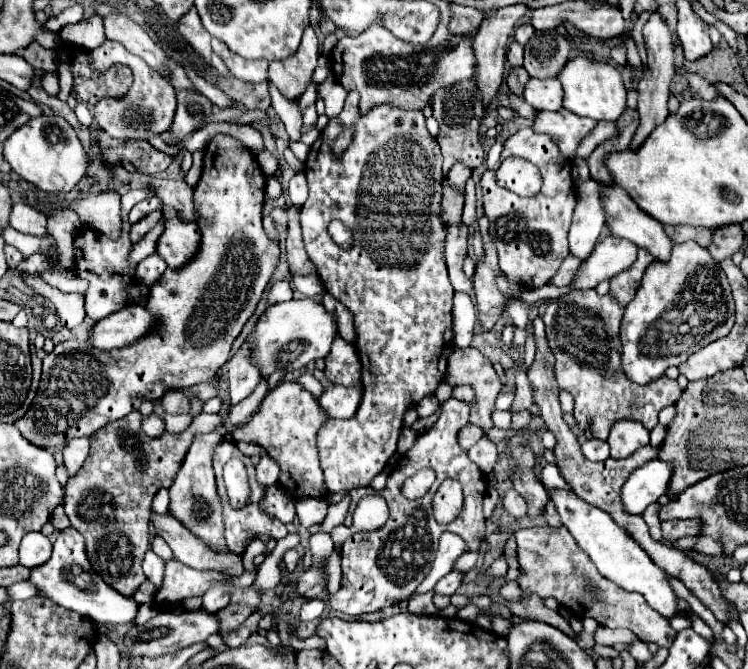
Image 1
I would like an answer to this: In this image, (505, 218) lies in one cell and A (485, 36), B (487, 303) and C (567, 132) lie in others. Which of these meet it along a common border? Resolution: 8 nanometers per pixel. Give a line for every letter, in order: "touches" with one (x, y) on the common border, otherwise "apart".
A: apart
B: touches (495, 247)
C: touches (553, 139)

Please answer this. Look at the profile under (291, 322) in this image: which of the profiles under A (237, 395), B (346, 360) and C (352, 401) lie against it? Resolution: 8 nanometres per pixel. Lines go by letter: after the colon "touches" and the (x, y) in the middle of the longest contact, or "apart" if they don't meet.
A: touches (252, 359)
B: touches (330, 347)
C: apart

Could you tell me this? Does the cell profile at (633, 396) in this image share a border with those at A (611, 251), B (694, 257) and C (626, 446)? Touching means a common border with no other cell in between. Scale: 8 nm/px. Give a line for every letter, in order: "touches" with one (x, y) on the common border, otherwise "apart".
A: touches (584, 289)
B: touches (619, 359)
C: touches (628, 418)

